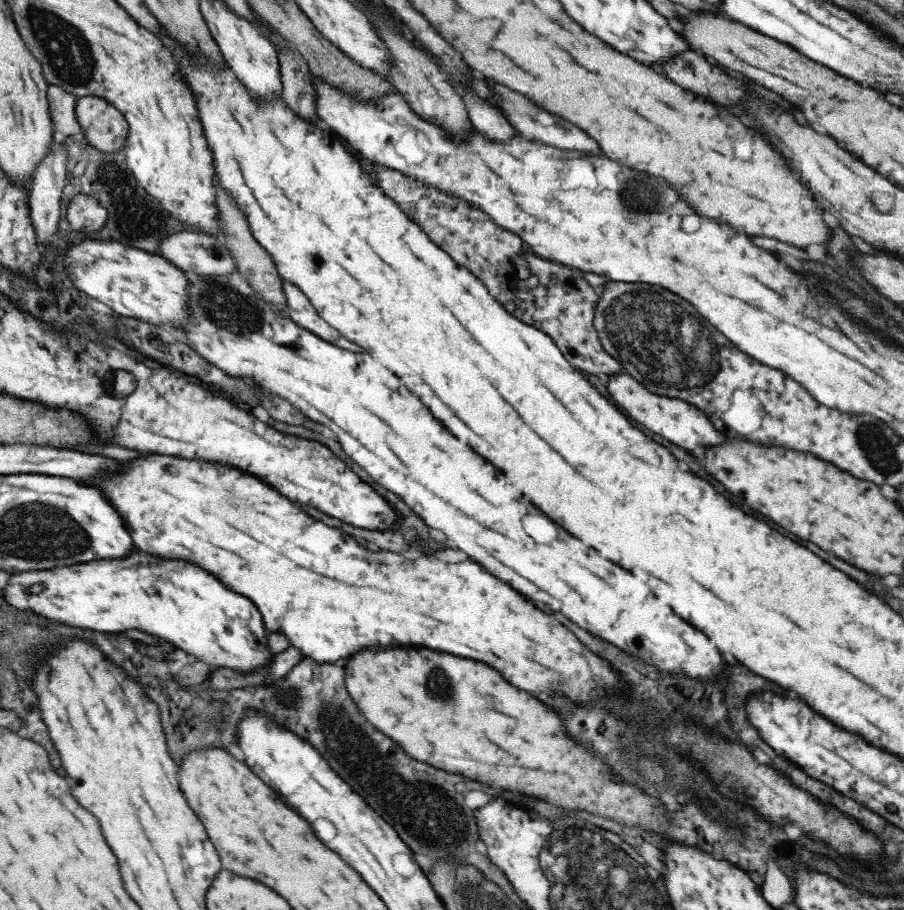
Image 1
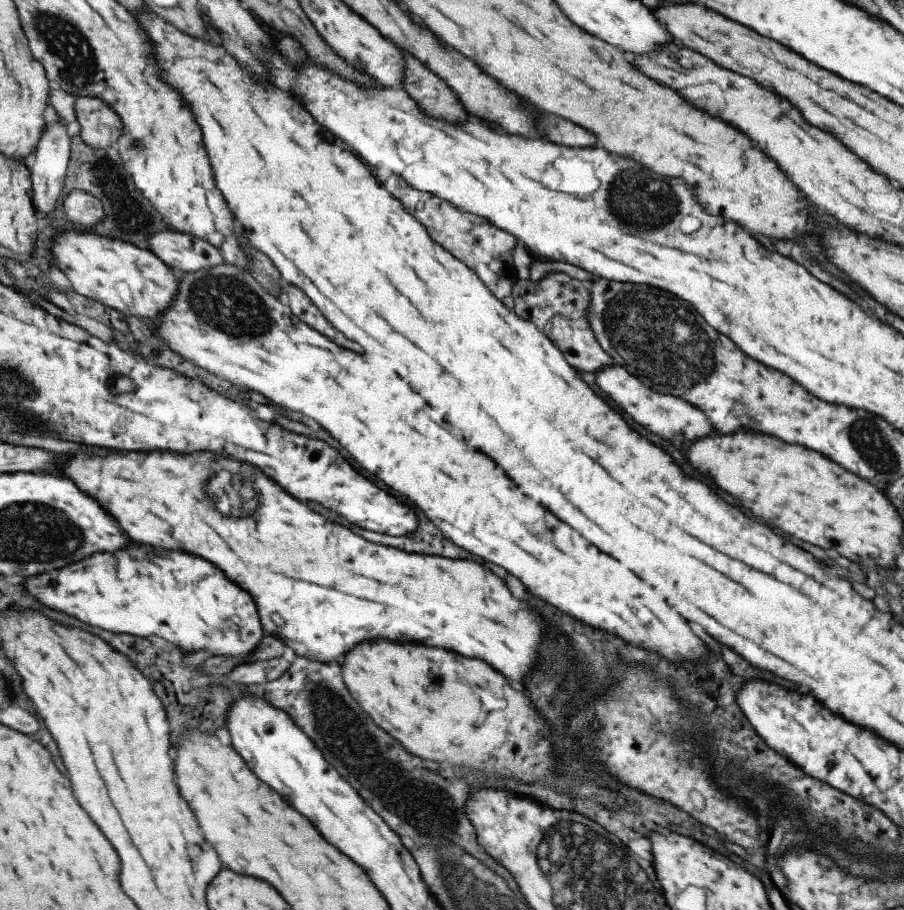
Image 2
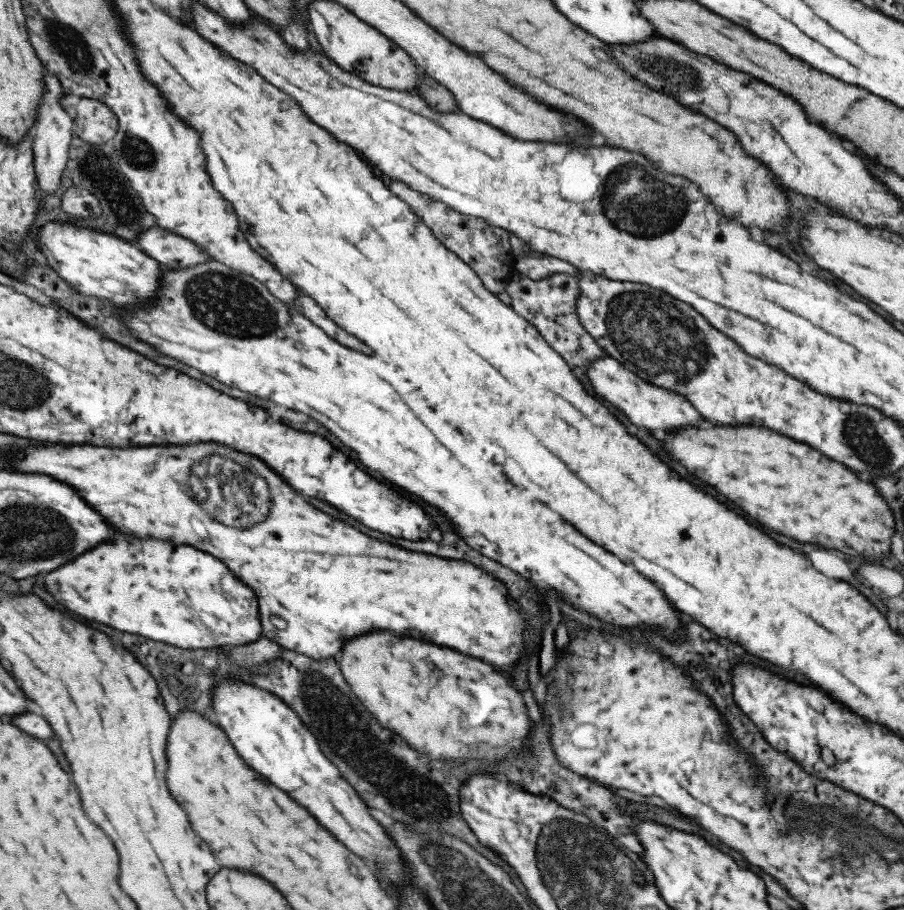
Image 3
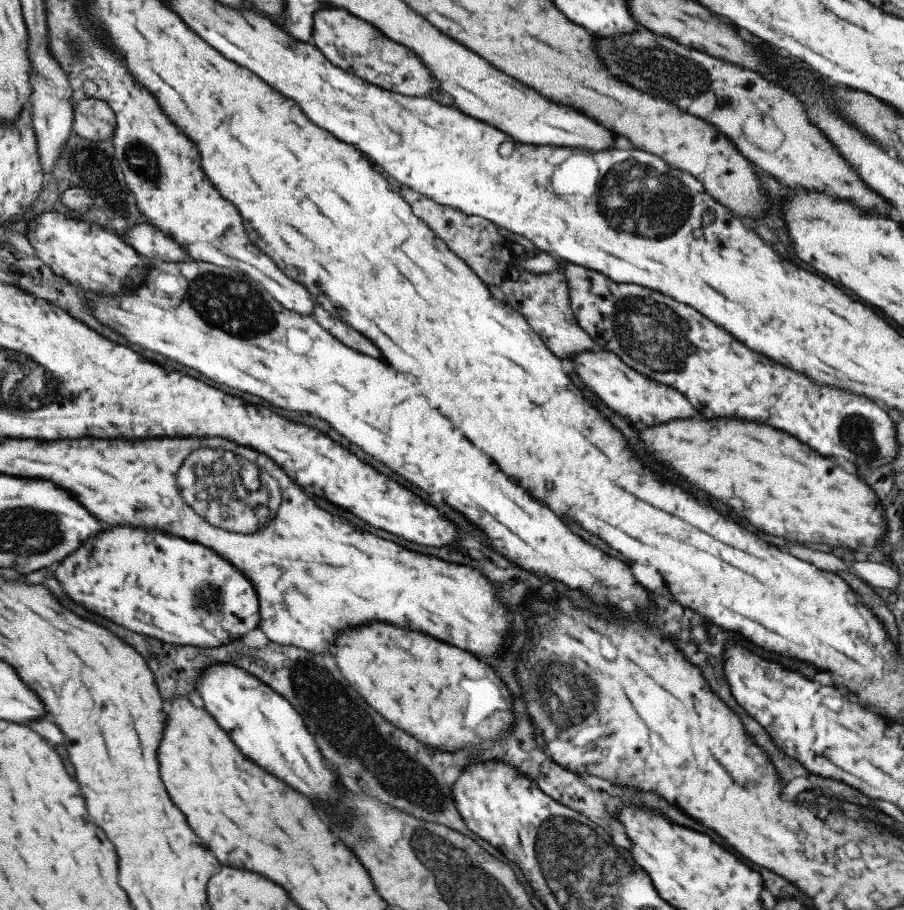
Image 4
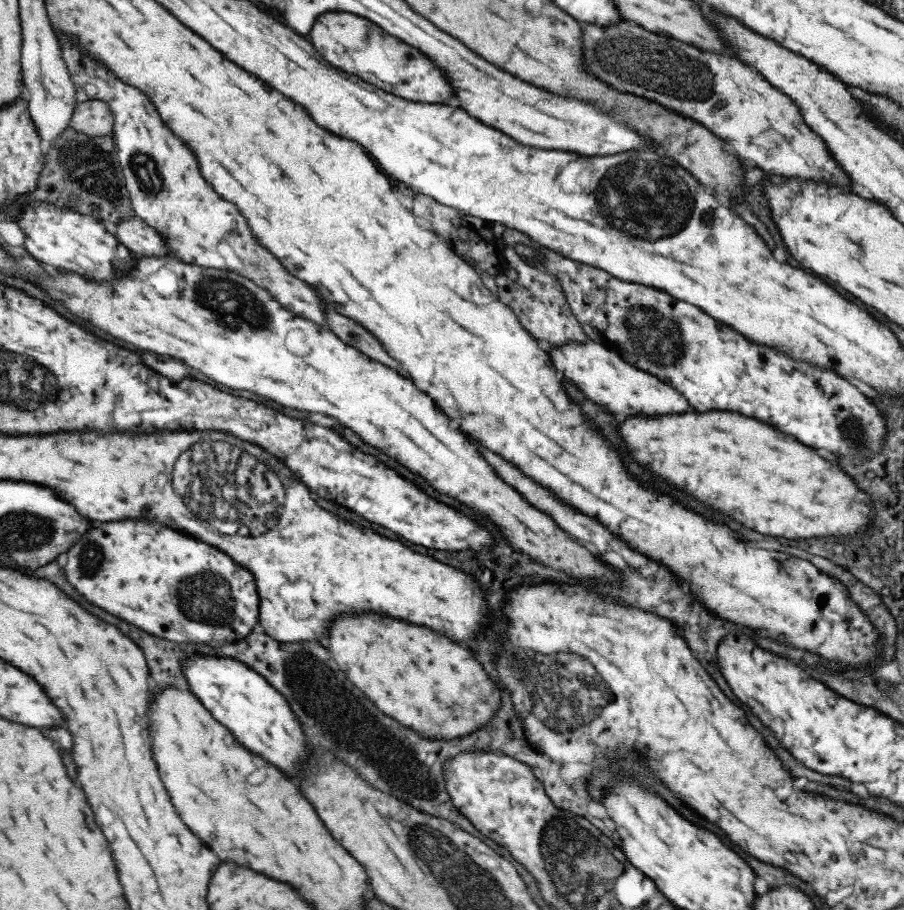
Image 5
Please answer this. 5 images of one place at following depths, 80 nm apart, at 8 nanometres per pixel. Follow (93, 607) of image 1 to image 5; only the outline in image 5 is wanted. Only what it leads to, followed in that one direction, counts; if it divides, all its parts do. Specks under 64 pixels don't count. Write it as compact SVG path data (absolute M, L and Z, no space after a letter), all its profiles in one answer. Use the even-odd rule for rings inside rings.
M103 522L103 526L88 530L75 546L69 548L69 560L65 558L62 572L89 604L171 642L191 642L193 645L207 642L211 647L228 645L251 633L253 624L258 621L257 592L253 576L245 568L237 566L232 558L213 546L194 538L191 540L157 522Z

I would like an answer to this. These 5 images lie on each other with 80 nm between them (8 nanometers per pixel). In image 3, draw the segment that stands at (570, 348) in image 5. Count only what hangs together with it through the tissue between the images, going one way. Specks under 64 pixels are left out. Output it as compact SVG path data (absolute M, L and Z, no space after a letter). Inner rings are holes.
M606 355L596 358L590 362L585 370L587 370L587 380L591 382L593 390L605 398L609 404L613 404L619 412L623 412L631 424L647 428L647 430L677 430L677 428L685 428L685 426L701 426L703 418L699 416L697 410L693 410L693 406L679 394L673 394L669 390L663 388L655 388L647 382L641 382L635 374L631 374L629 370L625 370L620 362Z

